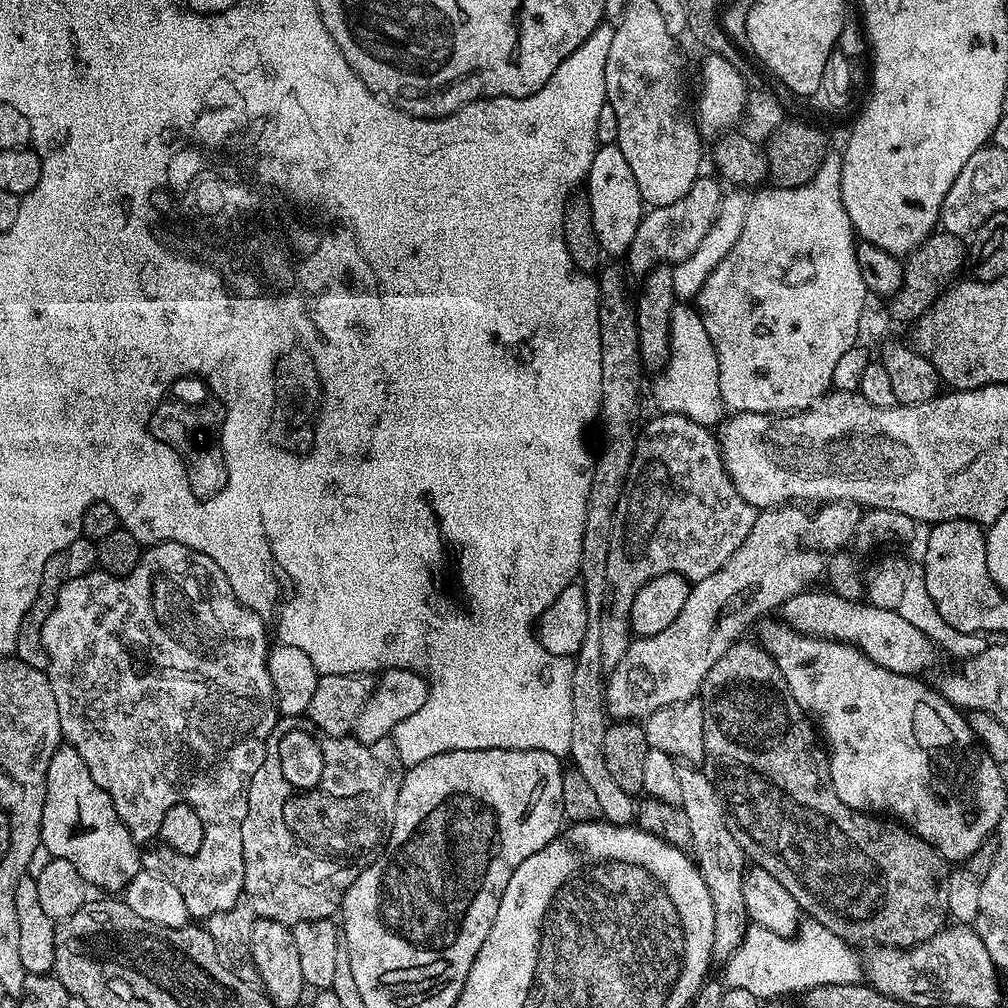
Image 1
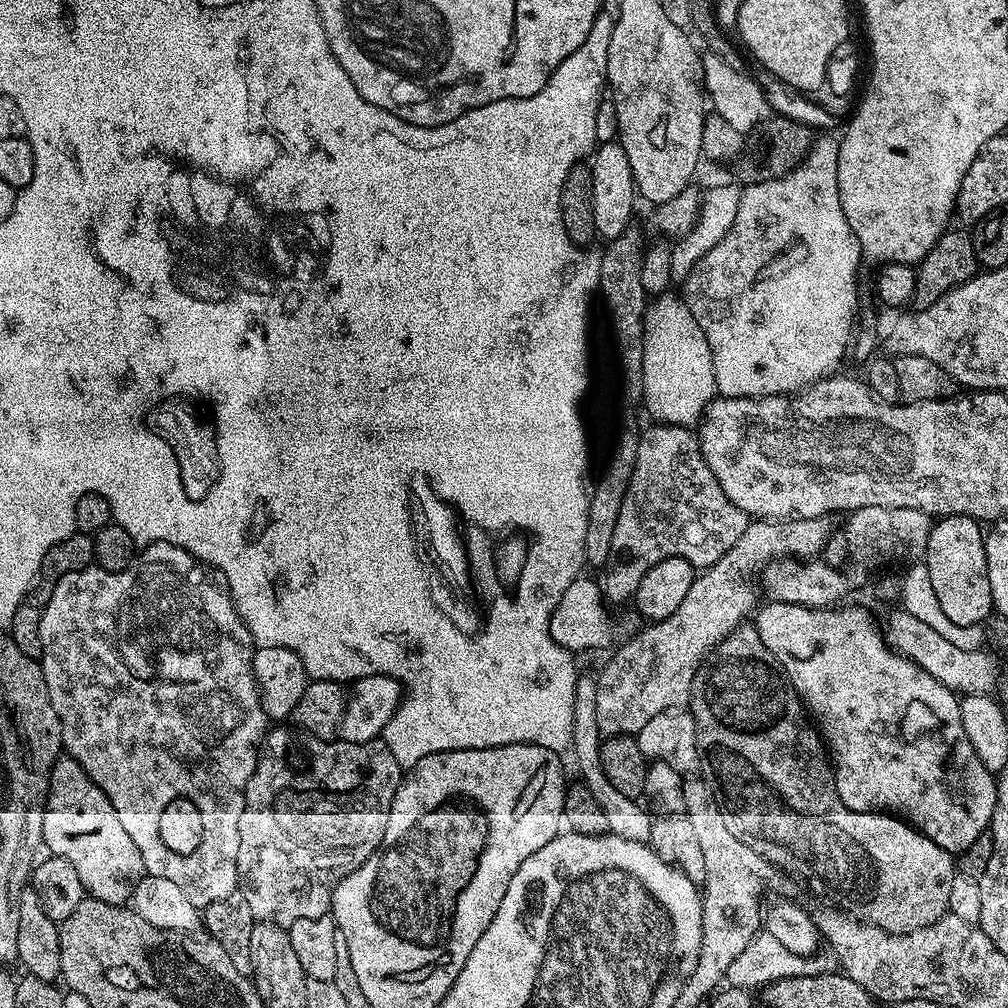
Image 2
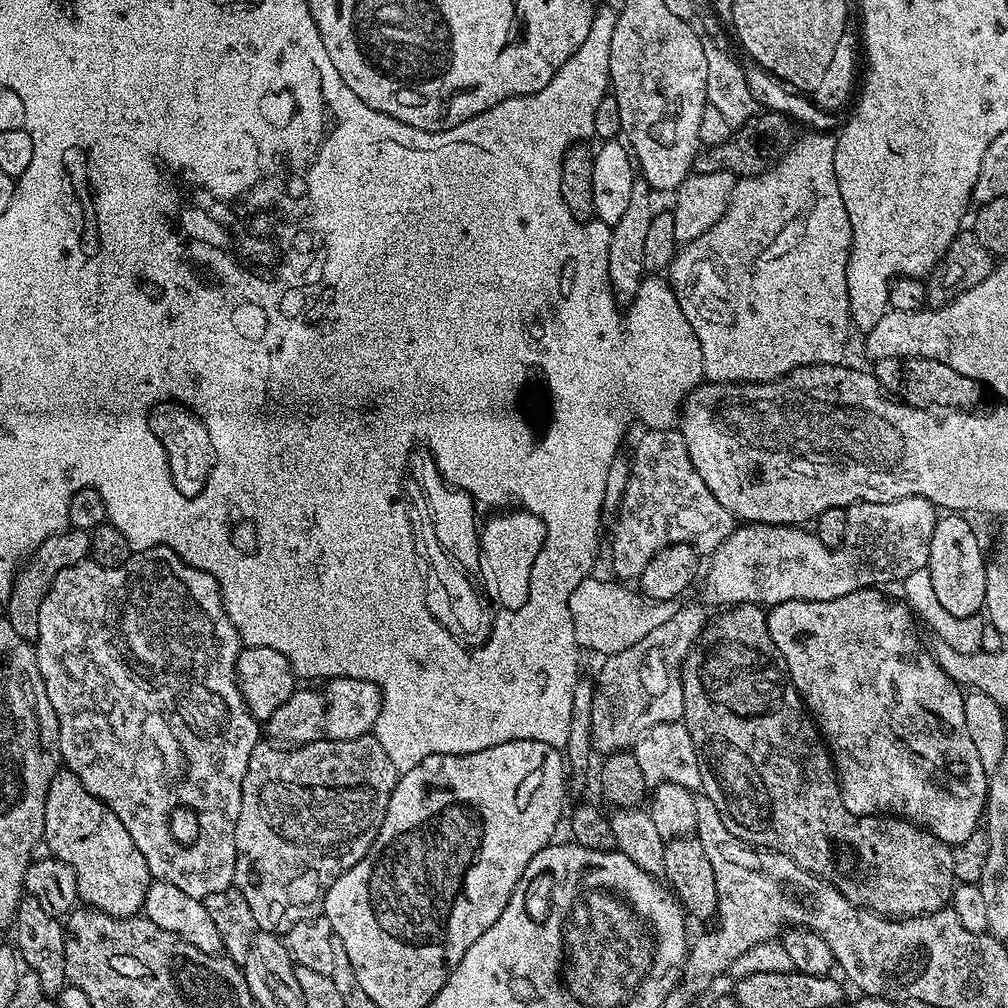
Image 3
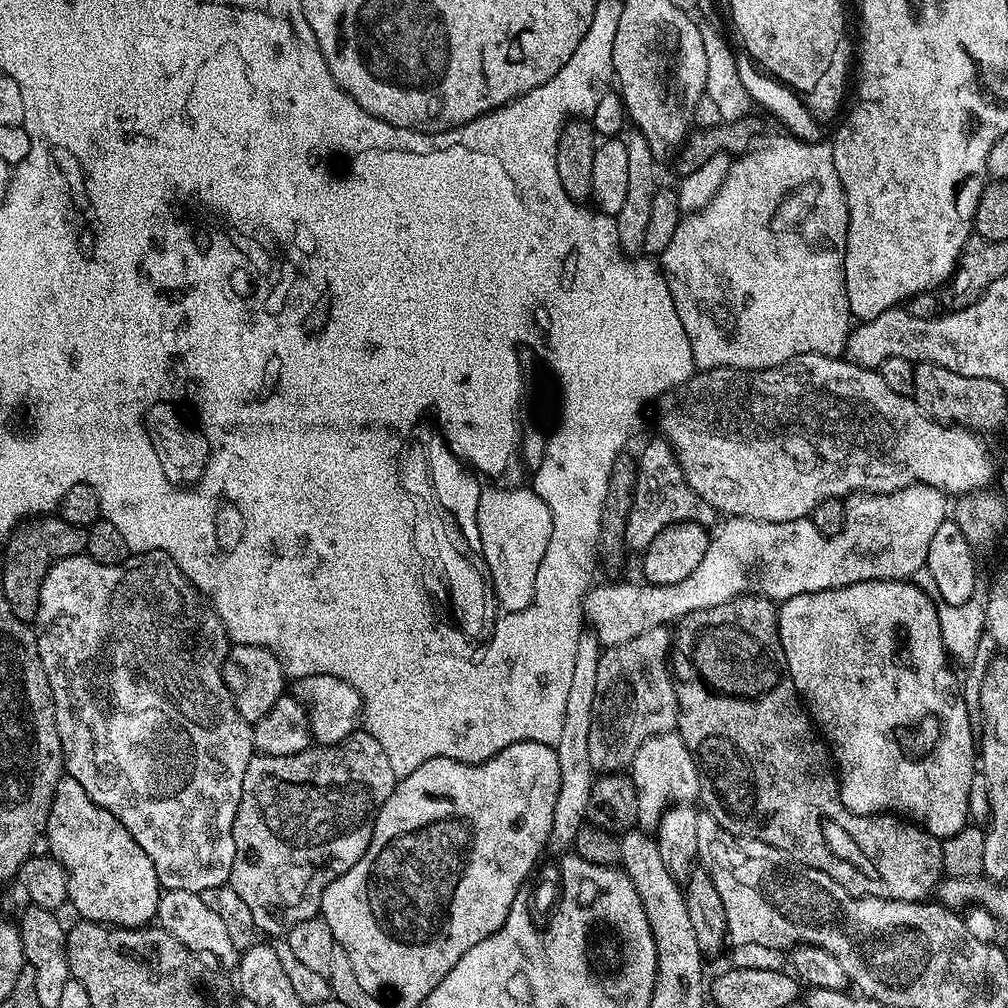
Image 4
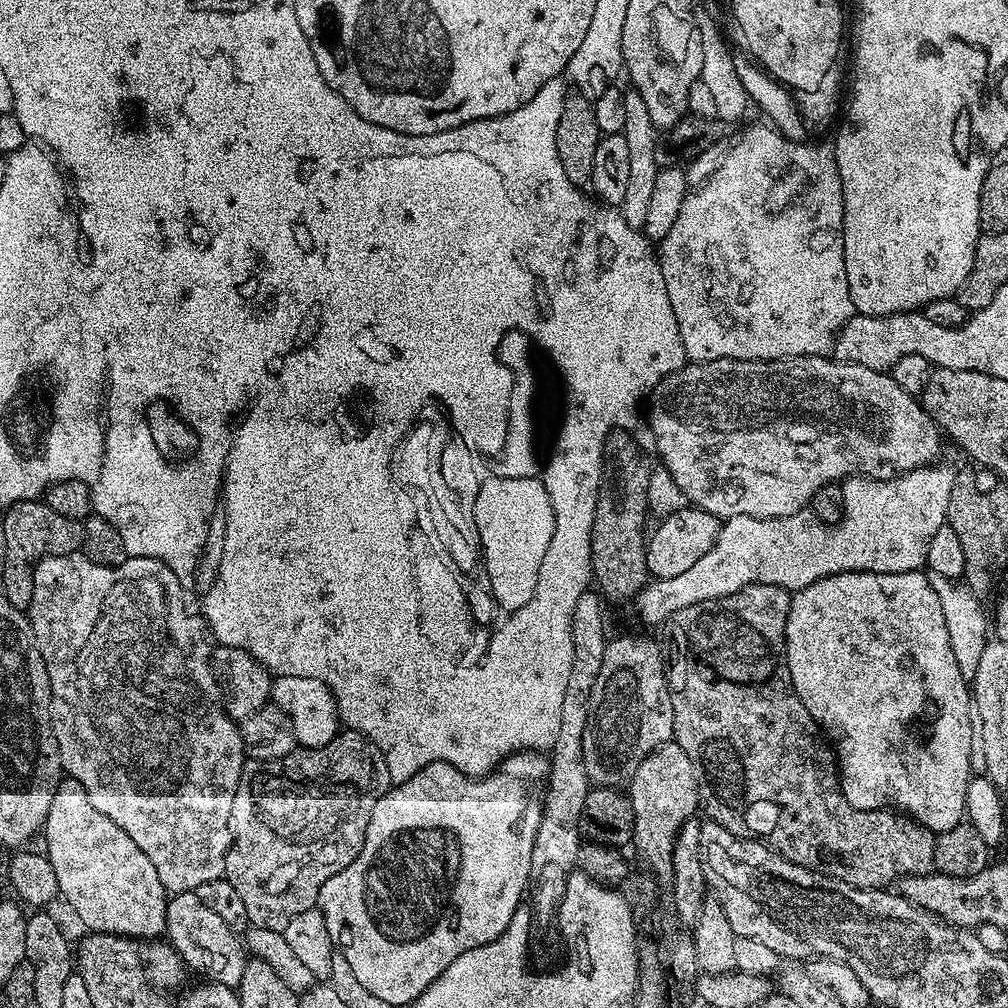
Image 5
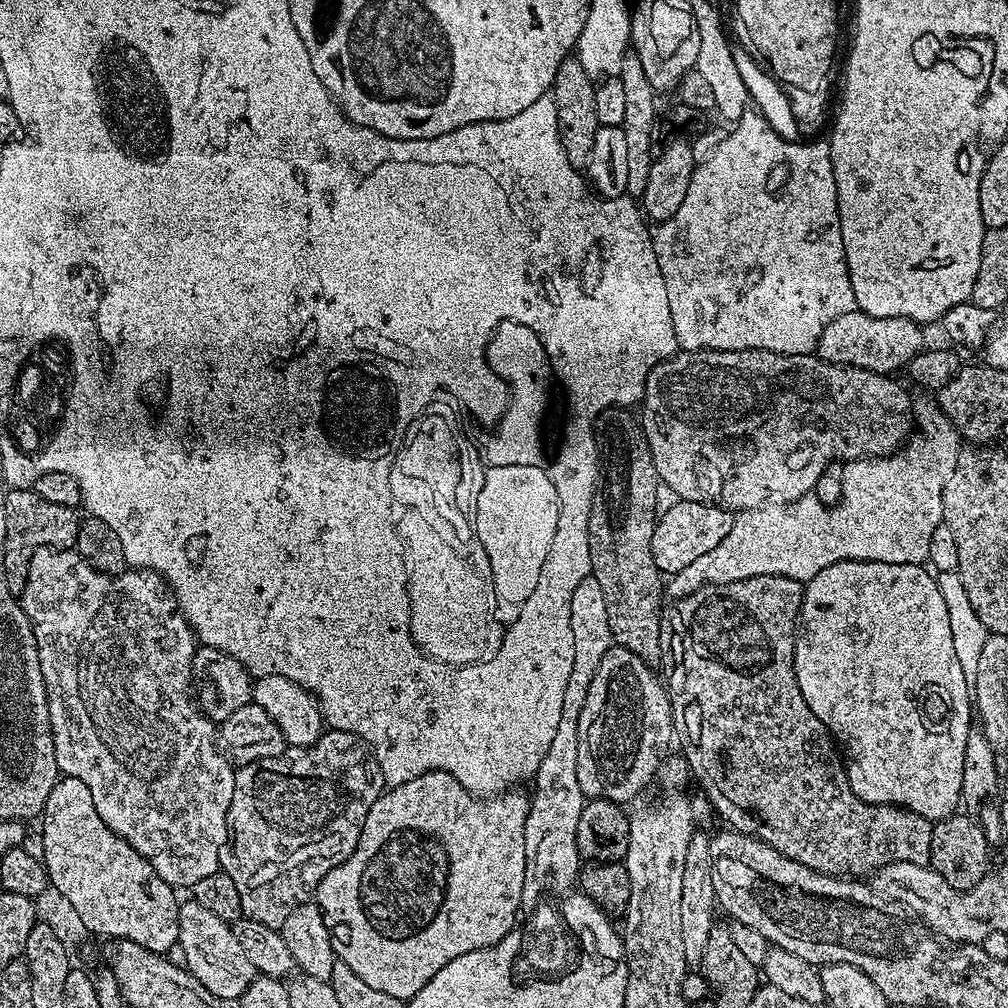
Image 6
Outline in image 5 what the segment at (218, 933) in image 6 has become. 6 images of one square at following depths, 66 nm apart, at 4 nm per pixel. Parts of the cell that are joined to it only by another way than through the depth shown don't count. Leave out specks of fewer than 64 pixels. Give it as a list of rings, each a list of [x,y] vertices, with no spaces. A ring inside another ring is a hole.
[[[178,892],[169,899],[164,931],[167,943],[200,978],[227,988],[239,989],[242,974],[249,962],[245,945],[241,937],[230,926],[226,926],[226,922],[222,922],[214,910],[209,910],[206,902],[202,902],[202,898],[198,898],[195,892]]]

